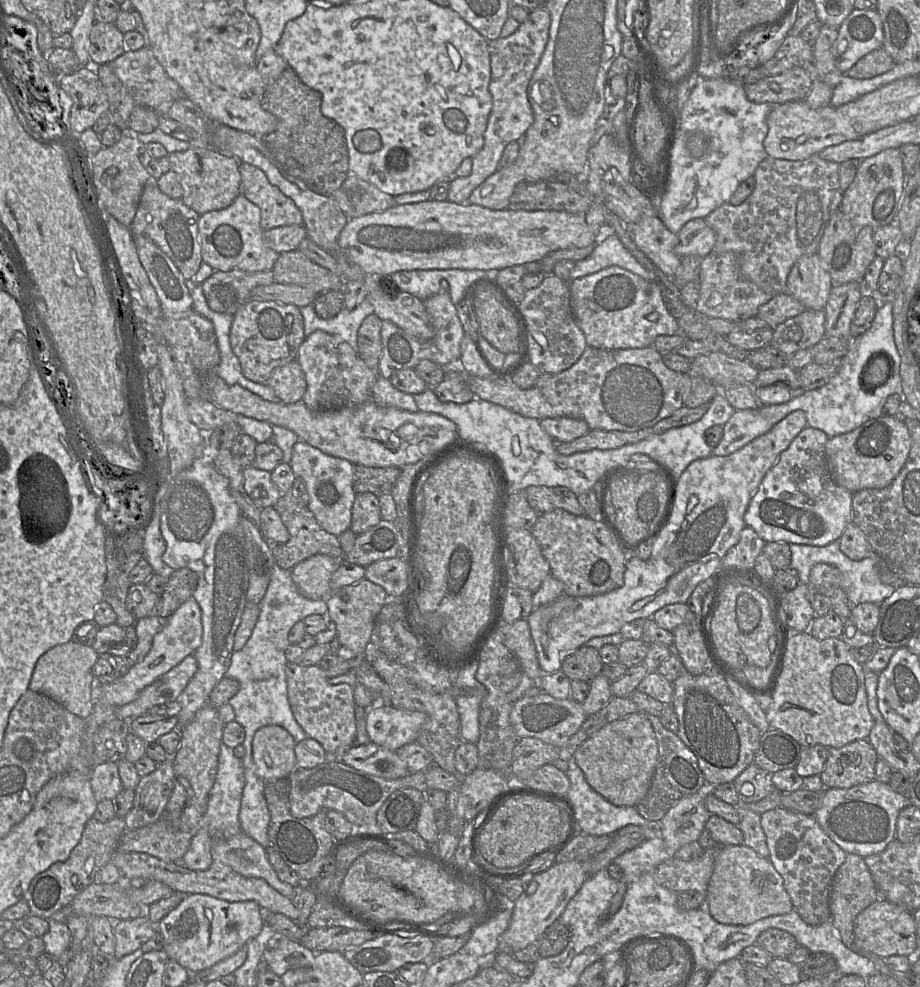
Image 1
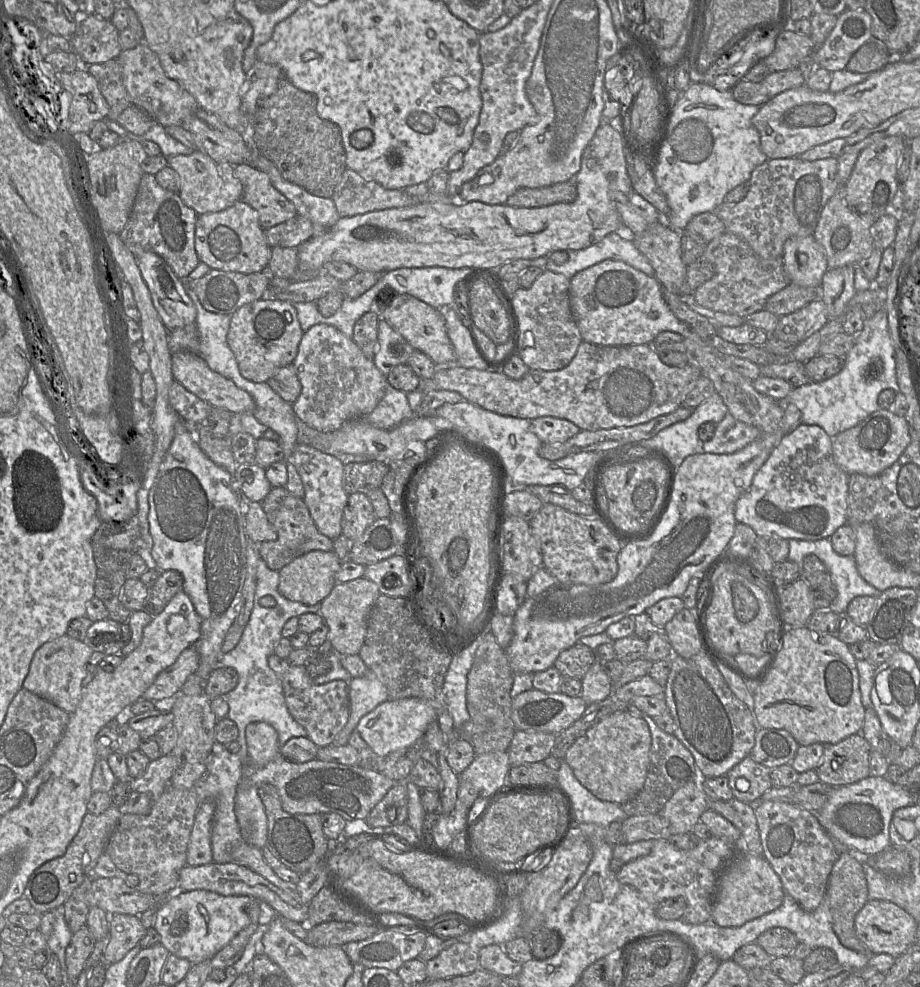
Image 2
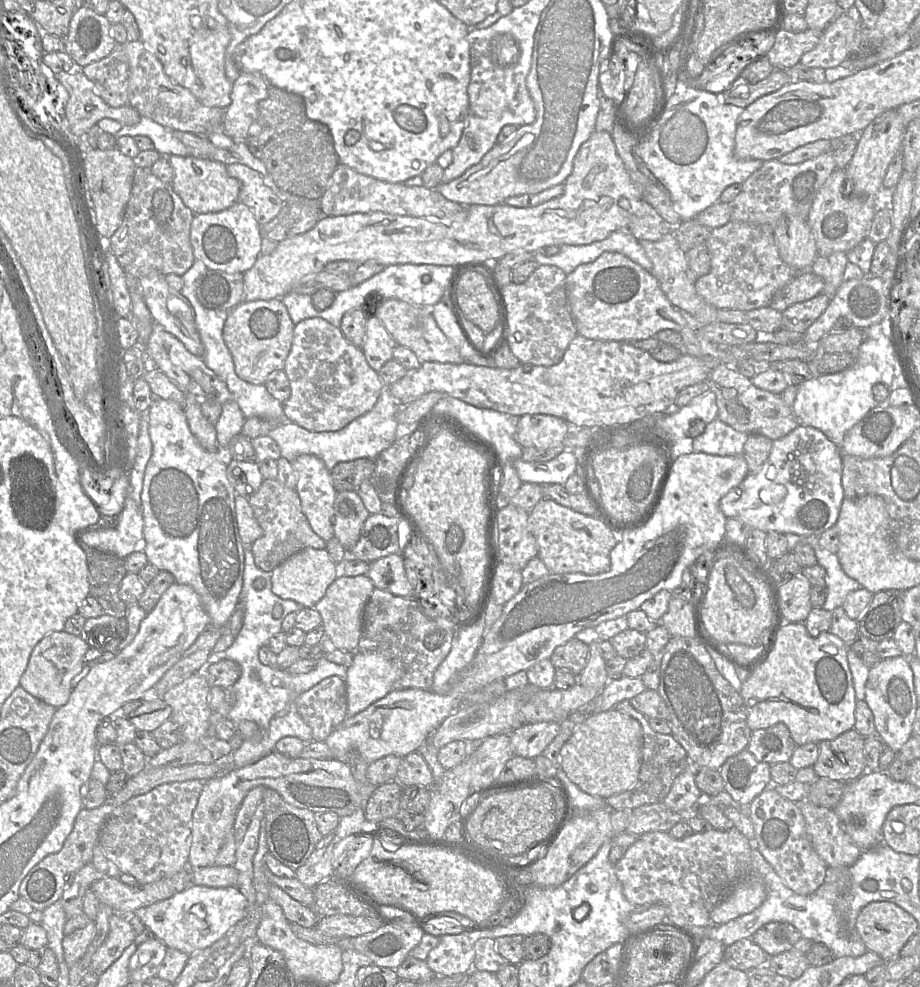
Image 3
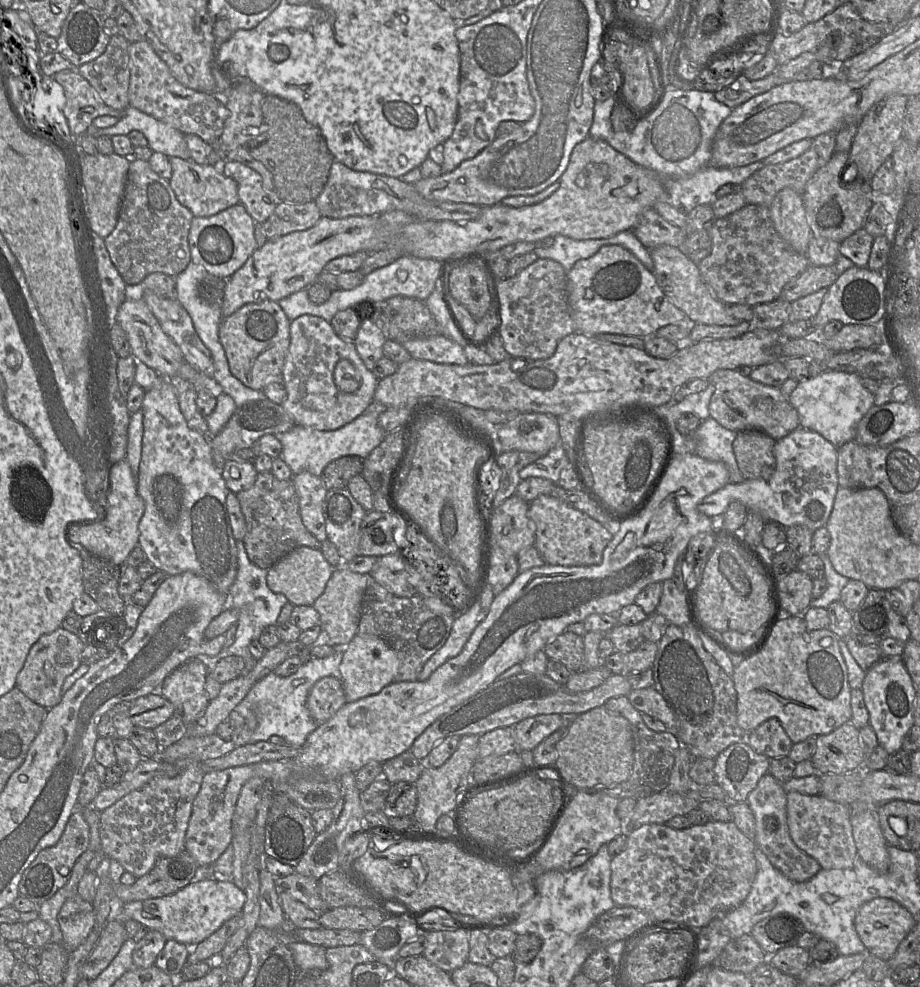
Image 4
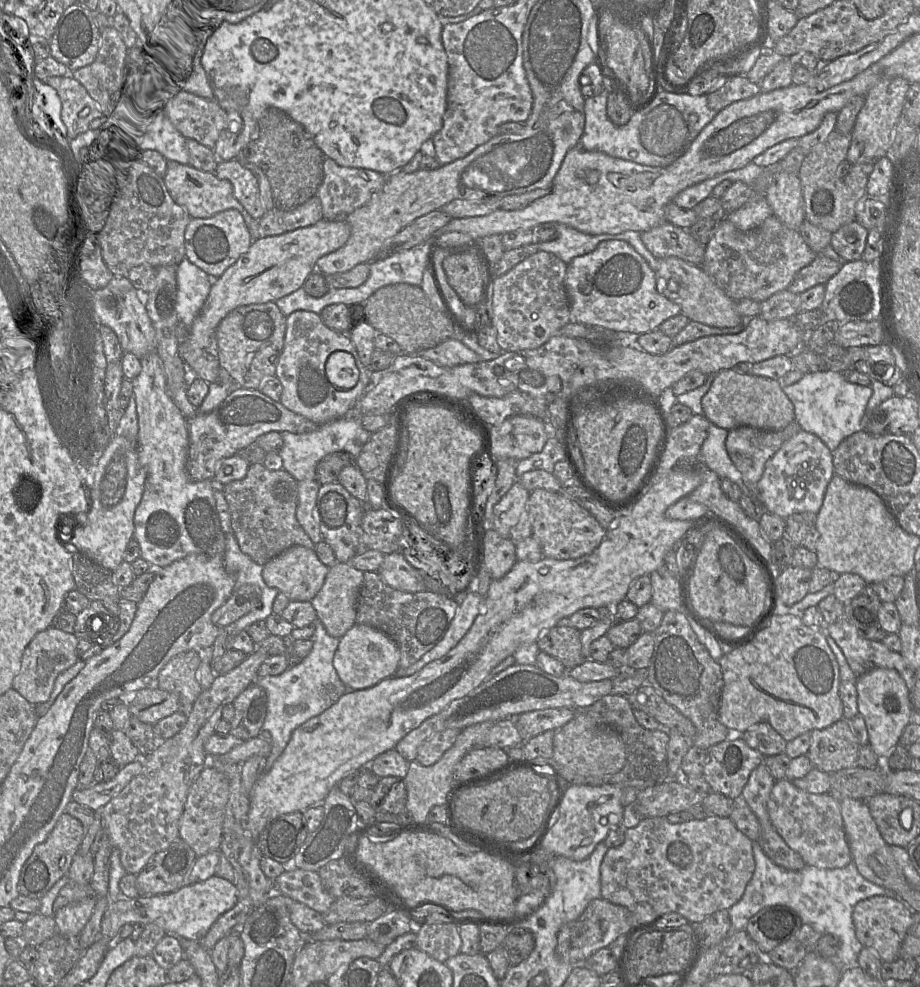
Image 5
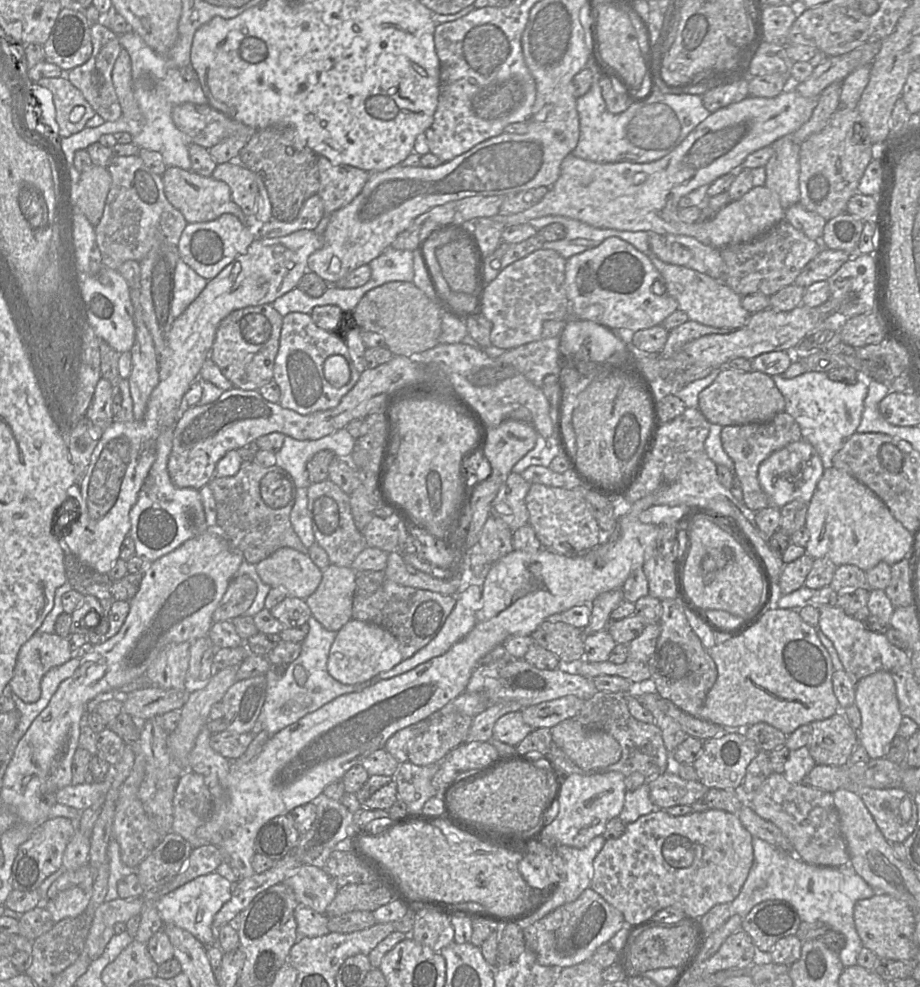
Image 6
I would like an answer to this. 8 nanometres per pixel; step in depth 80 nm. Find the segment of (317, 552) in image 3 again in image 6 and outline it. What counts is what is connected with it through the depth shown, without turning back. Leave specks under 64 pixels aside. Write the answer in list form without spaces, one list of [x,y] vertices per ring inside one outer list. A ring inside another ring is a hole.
[[[289,547],[280,548],[260,561],[256,570],[265,584],[300,599],[306,599],[315,592],[323,575],[308,554]]]

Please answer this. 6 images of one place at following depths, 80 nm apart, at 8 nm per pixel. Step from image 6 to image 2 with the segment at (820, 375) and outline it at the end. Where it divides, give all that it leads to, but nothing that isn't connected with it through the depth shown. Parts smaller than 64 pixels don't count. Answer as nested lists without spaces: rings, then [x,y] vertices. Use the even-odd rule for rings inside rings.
[[[880,309],[870,319],[866,319],[864,327],[855,336],[854,344],[844,357],[841,371],[821,382],[810,382],[800,387],[794,387],[791,393],[779,404],[784,408],[789,403],[801,411],[801,422],[807,425],[817,425],[831,437],[855,427],[866,417],[879,410],[878,396],[885,389],[900,392],[896,378],[896,360],[894,346],[889,334],[888,318],[885,309]],[[879,362],[881,372],[874,376],[869,368]]]

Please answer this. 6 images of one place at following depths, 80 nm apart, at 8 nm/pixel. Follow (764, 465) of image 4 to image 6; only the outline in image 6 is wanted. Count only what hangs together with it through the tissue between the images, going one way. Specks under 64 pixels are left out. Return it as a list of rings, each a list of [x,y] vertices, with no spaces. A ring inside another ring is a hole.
[[[786,411],[778,413],[768,422],[730,425],[722,428],[722,446],[734,462],[734,475],[739,478],[743,502],[748,509],[757,512],[771,505],[769,497],[762,490],[758,481],[760,464],[774,452],[801,439],[802,435],[798,423]]]

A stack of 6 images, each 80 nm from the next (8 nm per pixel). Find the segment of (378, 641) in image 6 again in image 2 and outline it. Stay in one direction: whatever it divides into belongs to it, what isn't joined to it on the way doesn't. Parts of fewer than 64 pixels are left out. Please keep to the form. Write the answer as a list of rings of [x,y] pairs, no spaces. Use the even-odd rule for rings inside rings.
[[[369,671],[363,677],[355,677],[349,681],[350,716],[347,724],[335,737],[332,744],[345,746],[359,720],[374,710],[379,704],[389,699],[386,686]]]

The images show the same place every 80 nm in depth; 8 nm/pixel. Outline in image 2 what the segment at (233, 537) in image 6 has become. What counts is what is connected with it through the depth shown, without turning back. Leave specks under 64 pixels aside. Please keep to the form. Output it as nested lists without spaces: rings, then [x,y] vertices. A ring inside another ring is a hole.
[[[272,487],[261,506],[278,534],[274,541],[257,543],[260,558],[271,570],[279,571],[295,558],[310,551],[333,551],[333,540],[319,532],[303,499],[294,496],[285,487]]]

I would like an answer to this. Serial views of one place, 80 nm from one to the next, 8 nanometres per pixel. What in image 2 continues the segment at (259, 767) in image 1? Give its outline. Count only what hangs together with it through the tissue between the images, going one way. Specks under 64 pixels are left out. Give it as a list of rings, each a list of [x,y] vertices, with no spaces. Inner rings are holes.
[[[253,722],[245,729],[248,755],[253,767],[263,767],[281,756],[277,731],[266,722]]]

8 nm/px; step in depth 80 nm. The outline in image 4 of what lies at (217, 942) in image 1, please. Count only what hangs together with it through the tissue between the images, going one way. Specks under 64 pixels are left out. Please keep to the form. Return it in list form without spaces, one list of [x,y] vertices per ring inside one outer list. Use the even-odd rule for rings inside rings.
[[[215,878],[192,881],[168,896],[125,903],[120,922],[136,920],[148,929],[160,932],[167,940],[175,940],[192,948],[211,936],[226,921],[241,914],[245,902],[245,892],[233,882]]]

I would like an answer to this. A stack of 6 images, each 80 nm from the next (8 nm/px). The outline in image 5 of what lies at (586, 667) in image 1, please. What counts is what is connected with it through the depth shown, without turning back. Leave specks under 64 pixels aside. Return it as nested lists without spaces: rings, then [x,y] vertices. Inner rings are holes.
[[[554,626],[543,632],[536,643],[541,651],[561,661],[567,670],[585,659],[582,652],[581,631],[569,626]]]

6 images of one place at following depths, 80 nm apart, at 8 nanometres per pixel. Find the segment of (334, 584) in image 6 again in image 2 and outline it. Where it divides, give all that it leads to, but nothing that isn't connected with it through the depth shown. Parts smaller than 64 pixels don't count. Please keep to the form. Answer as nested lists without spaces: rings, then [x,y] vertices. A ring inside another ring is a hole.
[[[361,577],[336,583],[329,595],[321,601],[320,615],[328,627],[328,640],[335,651],[343,655],[359,655],[366,636],[370,610],[380,595],[378,586],[374,582]]]

